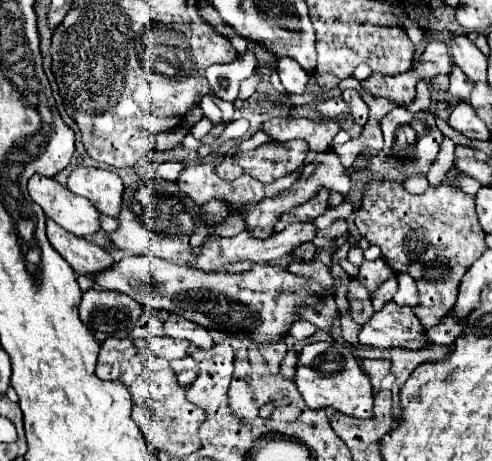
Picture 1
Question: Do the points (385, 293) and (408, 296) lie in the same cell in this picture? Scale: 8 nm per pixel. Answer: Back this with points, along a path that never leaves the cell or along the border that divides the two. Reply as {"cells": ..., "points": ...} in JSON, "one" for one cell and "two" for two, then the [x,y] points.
{"cells":"two","points":[[393,301],[394,296],[396,295],[396,292],[399,288],[398,279],[396,276]]}

